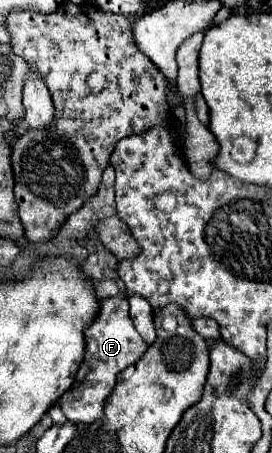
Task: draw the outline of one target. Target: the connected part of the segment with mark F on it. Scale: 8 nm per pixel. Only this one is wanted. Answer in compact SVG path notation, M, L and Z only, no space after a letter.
M121 293L121 299L119 297L103 299L95 323L85 329L85 341L87 341L85 361L79 367L79 373L77 373L73 387L59 399L61 411L73 423L87 423L89 425L89 423L97 421L103 415L103 403L109 397L109 393L113 391L117 375L127 365L135 363L147 351L145 341L141 339L141 335L137 335L131 319L129 319L127 307L129 305L127 305L125 293Z

